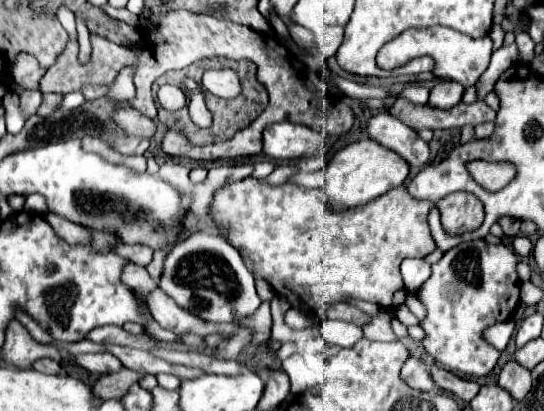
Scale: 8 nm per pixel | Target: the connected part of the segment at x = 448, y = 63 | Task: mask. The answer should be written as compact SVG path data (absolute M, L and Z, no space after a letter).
M441 25L423 27L423 29L407 29L401 35L397 35L395 39L387 41L379 49L379 53L377 53L377 65L381 69L391 71L395 67L401 67L401 65L409 63L411 59L429 55L429 57L435 59L435 71L433 73L437 77L447 77L447 79L459 81L465 87L469 87L487 69L489 59L491 59L491 47L493 47L493 41L491 41L489 35L487 37L481 37L481 39L471 39L471 37L459 33L459 31L453 31L453 29L441 27Z

